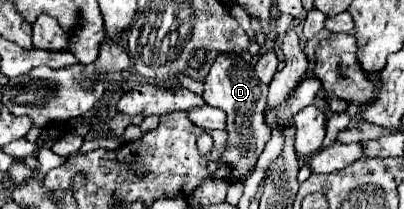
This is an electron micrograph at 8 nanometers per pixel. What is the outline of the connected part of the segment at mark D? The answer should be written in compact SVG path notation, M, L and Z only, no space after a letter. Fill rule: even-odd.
M219 55L203 83L203 99L211 107L219 107L227 113L227 149L219 161L231 169L231 183L243 183L257 167L257 159L265 149L265 143L271 137L271 129L265 123L265 99L267 99L267 85L259 81L255 67L243 61L241 57L227 57Z

